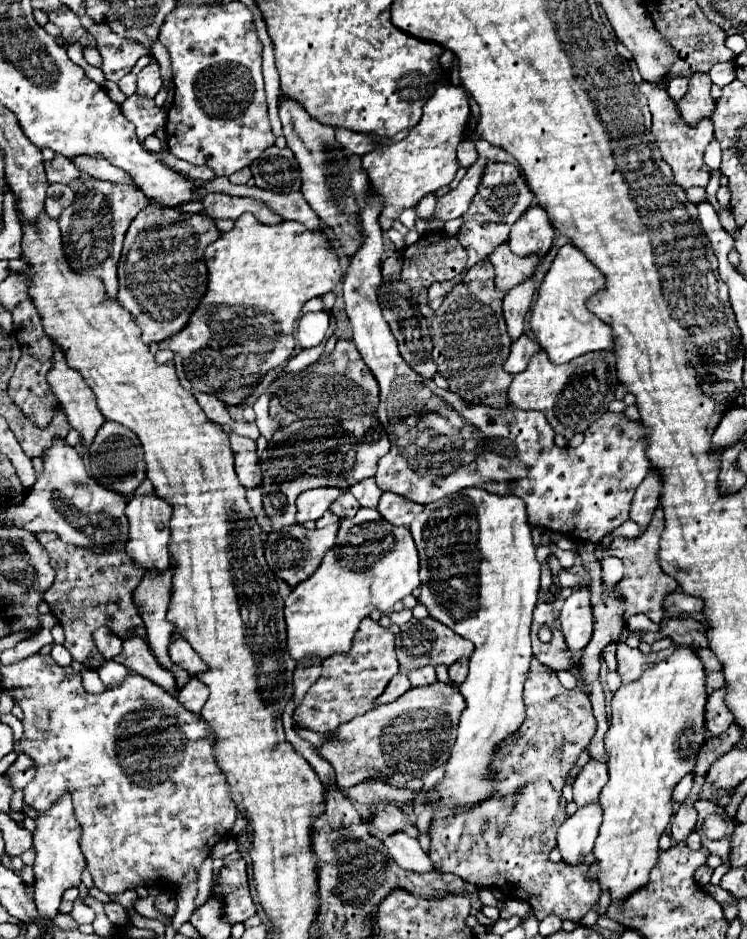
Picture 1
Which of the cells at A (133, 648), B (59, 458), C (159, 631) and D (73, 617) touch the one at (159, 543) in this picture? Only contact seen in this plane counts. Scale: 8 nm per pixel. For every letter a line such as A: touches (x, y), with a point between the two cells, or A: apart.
A: apart
B: touches (128, 523)
C: touches (158, 569)
D: touches (133, 560)

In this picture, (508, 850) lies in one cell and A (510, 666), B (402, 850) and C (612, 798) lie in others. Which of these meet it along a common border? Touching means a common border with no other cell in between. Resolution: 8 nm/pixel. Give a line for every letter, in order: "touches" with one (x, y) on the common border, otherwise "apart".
A: touches (496, 746)
B: touches (432, 861)
C: touches (593, 878)

